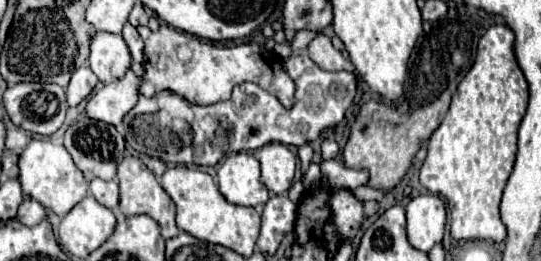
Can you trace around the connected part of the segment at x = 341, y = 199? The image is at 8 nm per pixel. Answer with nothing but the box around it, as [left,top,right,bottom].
[329,189,365,243]

